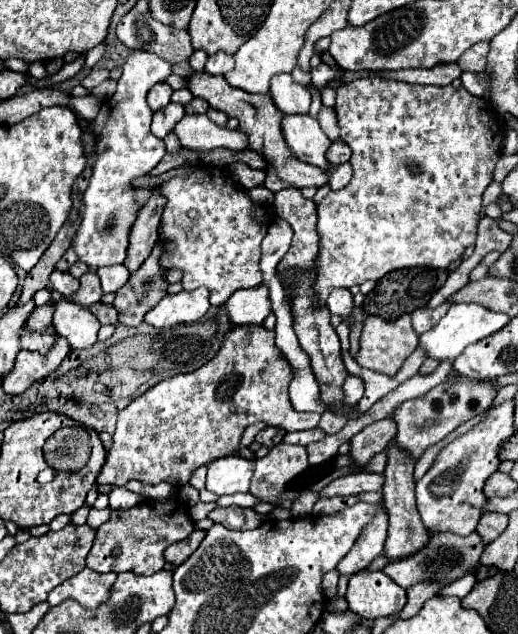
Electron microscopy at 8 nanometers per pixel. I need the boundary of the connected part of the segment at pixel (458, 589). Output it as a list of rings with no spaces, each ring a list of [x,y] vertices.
[[[464,575],[460,579],[456,579],[454,583],[446,585],[444,589],[440,589],[440,595],[454,595],[454,597],[466,597],[466,593],[476,585],[476,575]]]

